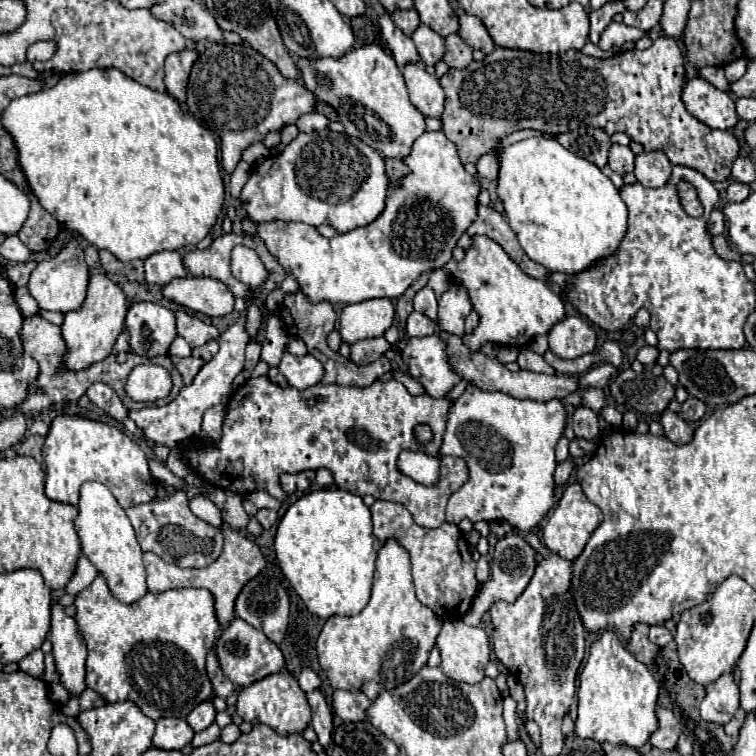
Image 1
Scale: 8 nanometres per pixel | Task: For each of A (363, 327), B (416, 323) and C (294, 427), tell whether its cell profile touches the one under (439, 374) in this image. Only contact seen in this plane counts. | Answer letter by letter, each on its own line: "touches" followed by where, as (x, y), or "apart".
A: apart
B: touches (422, 337)
C: touches (433, 397)

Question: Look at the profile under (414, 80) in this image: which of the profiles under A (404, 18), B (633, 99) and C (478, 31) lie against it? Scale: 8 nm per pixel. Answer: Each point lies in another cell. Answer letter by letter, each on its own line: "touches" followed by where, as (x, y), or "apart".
A: apart
B: touches (444, 96)
C: apart

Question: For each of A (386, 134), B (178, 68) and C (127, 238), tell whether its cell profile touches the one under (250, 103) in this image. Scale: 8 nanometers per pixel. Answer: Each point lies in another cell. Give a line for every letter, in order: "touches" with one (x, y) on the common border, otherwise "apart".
A: touches (307, 87)
B: touches (189, 76)
C: touches (207, 129)

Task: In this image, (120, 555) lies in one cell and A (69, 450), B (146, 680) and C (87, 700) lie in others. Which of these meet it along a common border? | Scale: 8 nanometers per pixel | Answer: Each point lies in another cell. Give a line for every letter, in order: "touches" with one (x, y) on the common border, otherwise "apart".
A: touches (107, 489)
B: touches (115, 596)
C: apart

